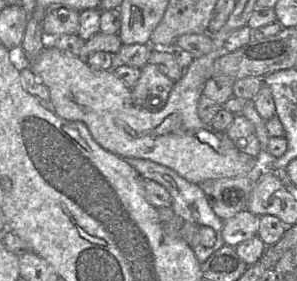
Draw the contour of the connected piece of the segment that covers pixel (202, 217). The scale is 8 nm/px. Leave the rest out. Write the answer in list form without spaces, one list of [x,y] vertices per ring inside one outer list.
[[[140,158],[123,159],[126,160],[126,162],[131,165],[143,179],[149,179],[159,183],[169,192],[172,198],[172,208],[178,216],[189,222],[195,222],[200,225],[209,226],[214,230],[216,240],[213,246],[204,247],[202,245],[196,245],[192,247],[192,250],[194,251],[195,256],[200,264],[203,264],[214,252],[219,250],[225,244],[222,237],[223,220],[215,214],[207,200],[204,191],[198,184],[191,183],[180,176],[173,169],[150,160]]]

